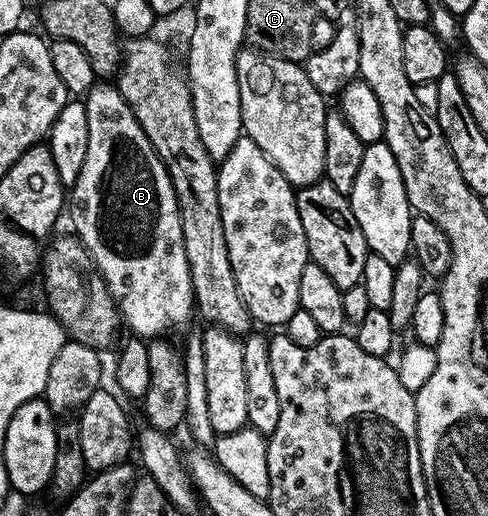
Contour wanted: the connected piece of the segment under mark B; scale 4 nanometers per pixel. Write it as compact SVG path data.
M106 80L99 81L84 95L84 101L88 112L88 156L84 156L84 168L80 168L80 176L68 194L68 214L70 210L70 218L74 221L73 233L86 247L90 258L94 261L94 266L102 274L108 292L113 296L114 303L118 306L121 321L124 326L130 329L129 333L143 340L154 340L159 336L166 336L169 330L184 325L189 320L190 313L193 315L196 310L190 269L188 268L188 260L184 256L184 232L180 228L180 212L178 211L176 192L172 188L172 180L168 176L165 164L159 160L148 136L144 136L144 128L140 128L132 108L128 108L124 96L120 96L117 85Z

